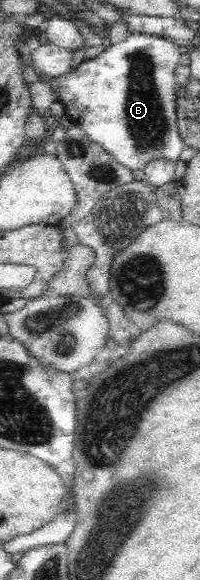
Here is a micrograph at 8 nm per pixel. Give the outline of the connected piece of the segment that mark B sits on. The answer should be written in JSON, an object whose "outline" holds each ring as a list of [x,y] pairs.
{"outline":[[[131,34],[118,44],[109,44],[95,58],[84,59],[76,68],[71,69],[59,78],[51,80],[38,78],[33,68],[21,60],[20,69],[23,82],[27,84],[45,82],[56,92],[58,101],[65,107],[66,114],[75,125],[81,127],[92,141],[95,141],[107,153],[129,167],[132,171],[143,169],[144,164],[152,158],[167,158],[174,163],[180,160],[179,152],[183,141],[177,132],[177,116],[175,116],[175,65],[184,51],[181,43],[174,43],[159,35]]]}

